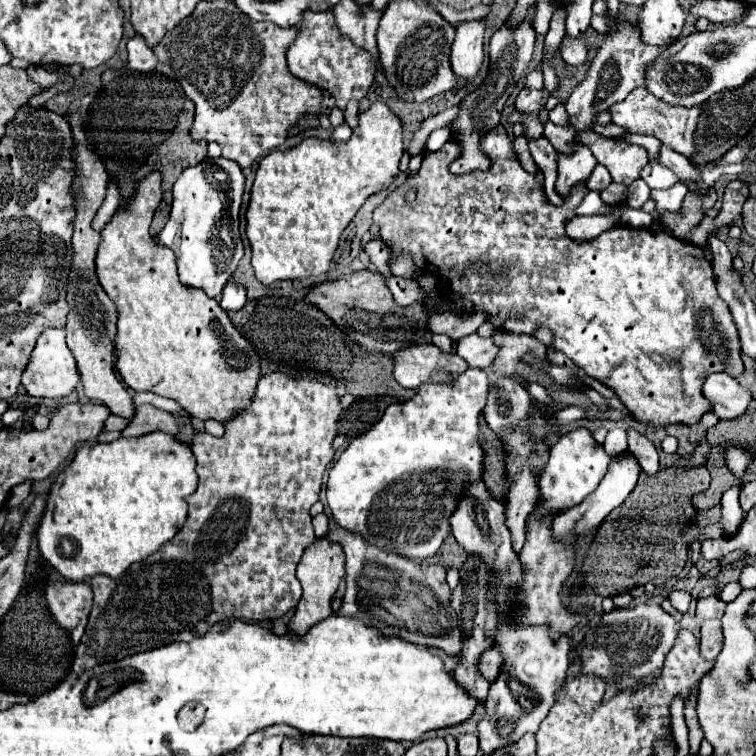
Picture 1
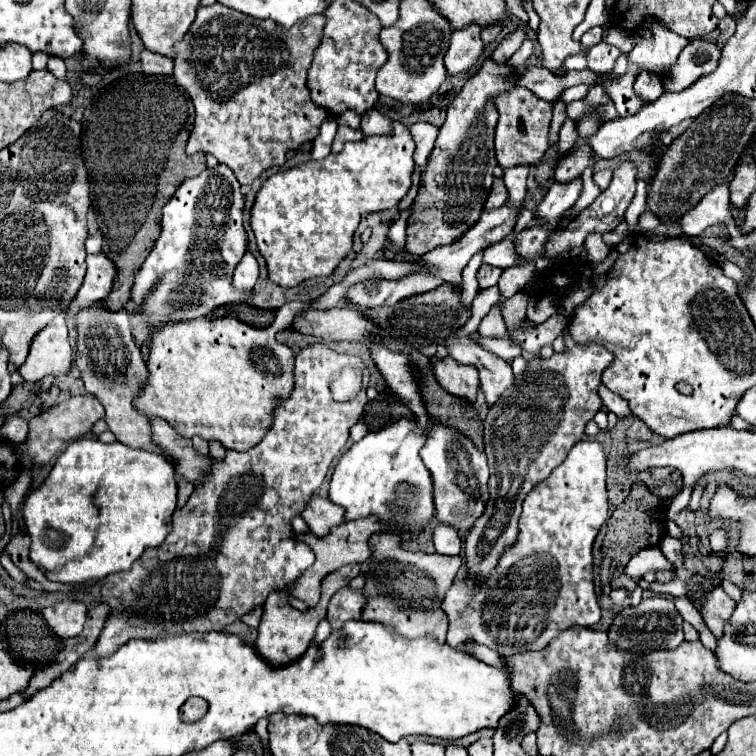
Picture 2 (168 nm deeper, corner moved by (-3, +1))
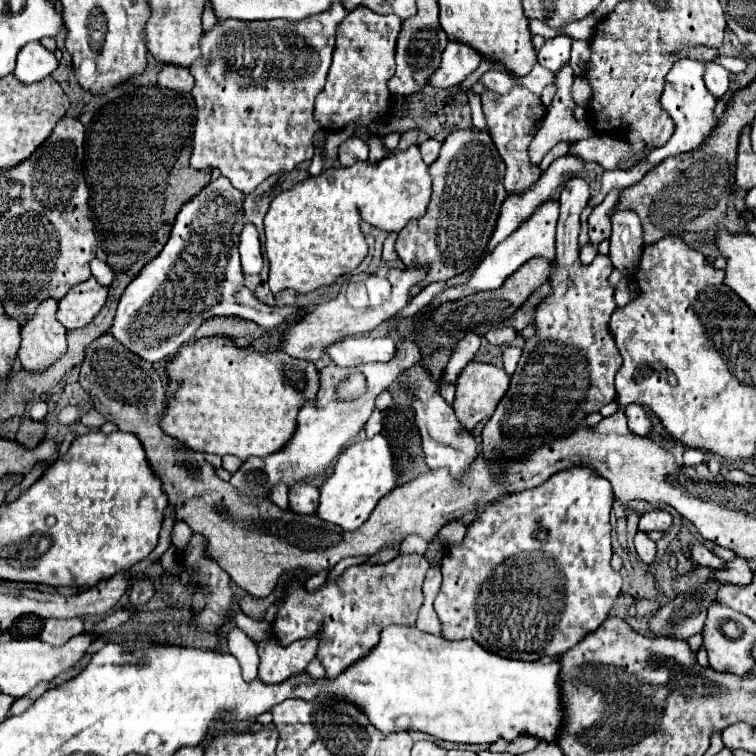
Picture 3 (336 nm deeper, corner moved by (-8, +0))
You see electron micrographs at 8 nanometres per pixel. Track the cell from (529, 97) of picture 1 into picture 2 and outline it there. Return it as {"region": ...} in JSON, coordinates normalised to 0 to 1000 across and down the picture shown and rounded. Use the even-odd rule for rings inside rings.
{"region":[[[677,116],[669,124],[656,130],[656,143],[661,148],[661,159],[656,167],[656,212],[664,222],[675,222],[683,217],[709,217],[725,196],[728,183],[728,159],[730,159],[730,138],[714,132],[698,116]]]}

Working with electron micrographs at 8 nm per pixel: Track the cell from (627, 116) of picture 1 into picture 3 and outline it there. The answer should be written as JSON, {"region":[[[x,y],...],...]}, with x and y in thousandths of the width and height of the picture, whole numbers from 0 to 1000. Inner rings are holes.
{"region":[[[782,179],[774,187],[763,187],[758,194],[753,194],[750,205],[758,205],[771,213],[787,213],[798,224],[813,224],[819,210],[832,202],[832,192],[824,184],[807,179]]]}

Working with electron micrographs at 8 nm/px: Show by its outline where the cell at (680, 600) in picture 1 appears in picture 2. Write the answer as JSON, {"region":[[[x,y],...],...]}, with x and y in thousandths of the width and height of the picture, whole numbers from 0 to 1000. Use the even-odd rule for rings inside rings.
{"region":[[[950,775],[942,783],[937,783],[929,794],[921,794],[921,791],[910,791],[910,794],[926,810],[939,836],[952,847],[958,841],[958,828],[974,804],[968,791]]]}

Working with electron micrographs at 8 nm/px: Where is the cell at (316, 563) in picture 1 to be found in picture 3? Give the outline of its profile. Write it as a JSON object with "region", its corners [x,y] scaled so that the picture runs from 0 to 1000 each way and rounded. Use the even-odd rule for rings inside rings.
{"region":[[[419,843],[390,848],[380,856],[366,848],[345,848],[343,851],[343,898],[353,906],[366,906],[380,896],[401,890],[411,877],[419,861]]]}

